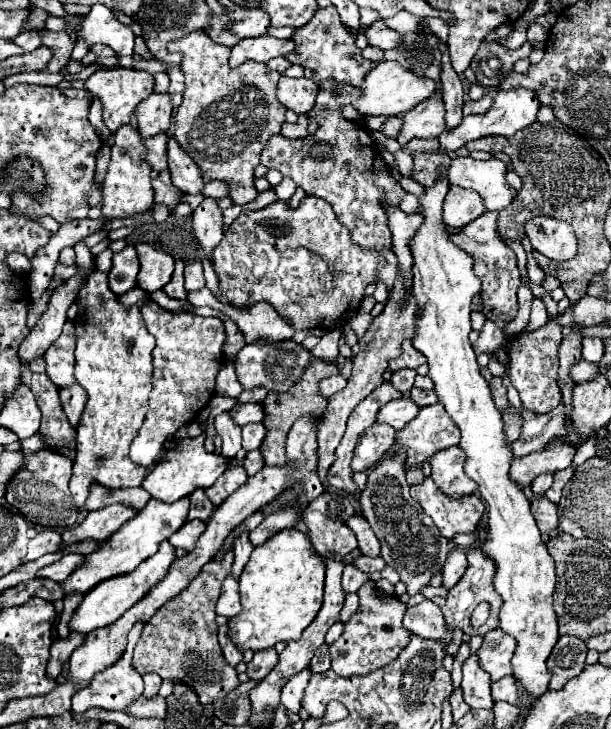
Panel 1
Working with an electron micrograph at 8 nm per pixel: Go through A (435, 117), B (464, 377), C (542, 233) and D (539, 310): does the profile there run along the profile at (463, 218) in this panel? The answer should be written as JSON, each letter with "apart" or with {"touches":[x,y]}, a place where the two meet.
{"A":"apart","B":{"touches":[442,207]},"C":"apart","D":"apart"}

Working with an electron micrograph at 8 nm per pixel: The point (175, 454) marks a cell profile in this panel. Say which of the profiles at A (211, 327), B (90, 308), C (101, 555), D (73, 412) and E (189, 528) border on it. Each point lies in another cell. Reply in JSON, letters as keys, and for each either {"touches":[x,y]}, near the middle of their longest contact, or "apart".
{"A":{"touches":[157,459]},"B":{"touches":[145,477]},"C":{"touches":[169,502]},"D":"apart","E":"apart"}

